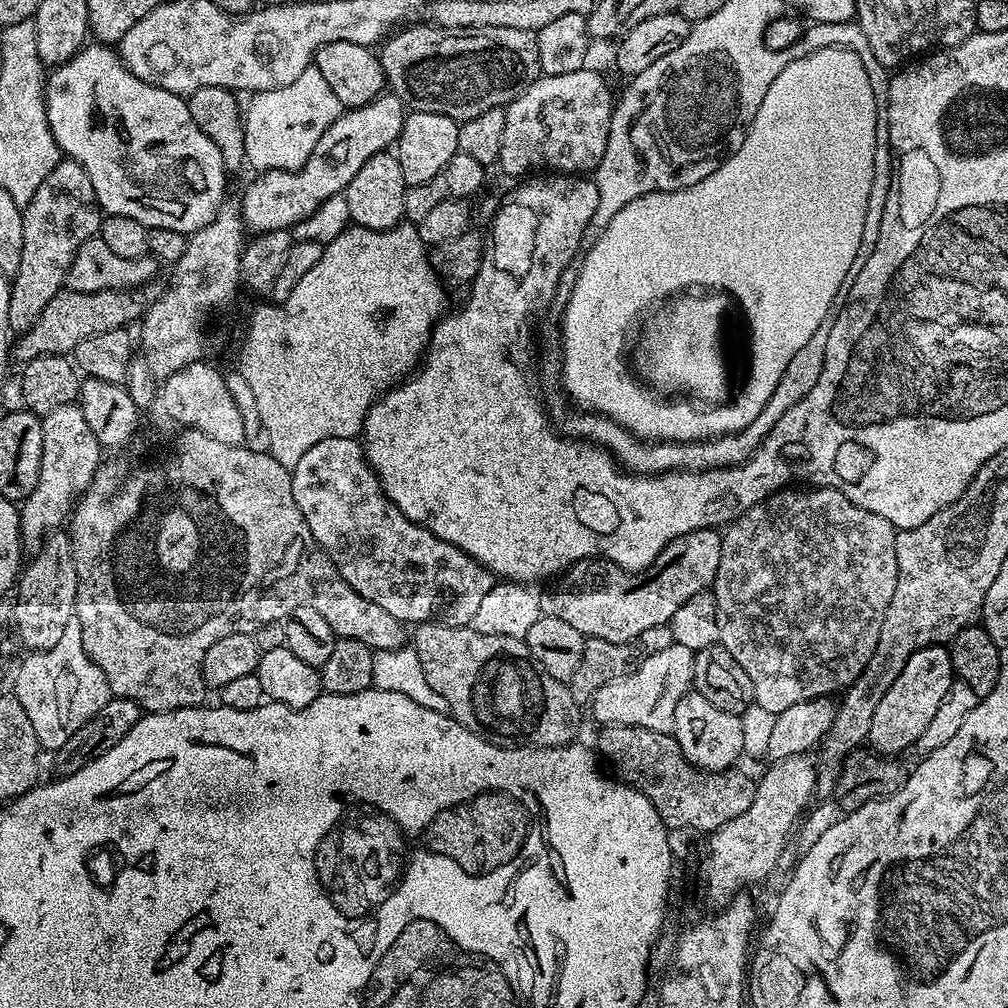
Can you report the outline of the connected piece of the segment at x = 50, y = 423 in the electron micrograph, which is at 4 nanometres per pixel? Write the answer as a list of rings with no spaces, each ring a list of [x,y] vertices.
[[[79,403],[58,406],[58,410],[42,417],[42,466],[38,472],[38,486],[34,486],[34,490],[19,505],[20,543],[25,553],[36,553],[48,539],[50,530],[59,529],[69,519],[74,501],[92,485],[92,479],[101,471],[100,452],[102,453],[102,446],[94,430],[90,430],[90,425],[86,422],[86,414],[82,414]]]

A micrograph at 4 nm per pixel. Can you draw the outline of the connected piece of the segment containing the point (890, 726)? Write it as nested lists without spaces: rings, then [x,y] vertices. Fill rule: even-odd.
[[[931,644],[910,654],[910,662],[902,666],[902,674],[894,678],[894,686],[882,694],[882,702],[878,702],[878,710],[874,710],[874,722],[870,722],[867,739],[871,751],[896,758],[901,755],[899,752],[915,746],[930,718],[934,718],[942,698],[946,698],[953,679],[952,653],[945,645]]]

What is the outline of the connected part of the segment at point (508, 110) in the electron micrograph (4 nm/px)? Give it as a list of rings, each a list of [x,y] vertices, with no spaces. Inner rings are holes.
[[[585,66],[574,70],[574,74],[558,74],[557,76],[539,75],[533,84],[518,98],[514,98],[504,108],[506,114],[506,130],[502,133],[502,150],[498,168],[501,168],[508,176],[524,176],[529,174],[588,174],[602,162],[602,154],[606,152],[606,142],[610,134],[610,122],[612,121],[613,103],[609,100],[604,90],[604,80],[596,72],[591,72],[591,67]]]

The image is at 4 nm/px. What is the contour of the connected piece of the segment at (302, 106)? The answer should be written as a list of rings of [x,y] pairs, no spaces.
[[[315,66],[302,70],[302,75],[294,78],[290,86],[282,86],[278,90],[266,90],[257,92],[251,97],[252,100],[246,104],[246,111],[243,113],[244,121],[244,158],[247,167],[256,168],[257,173],[273,172],[296,172],[310,158],[310,150],[318,146],[318,138],[326,134],[326,130],[333,124],[341,114],[338,98],[334,98],[334,90],[326,83],[326,78]]]

